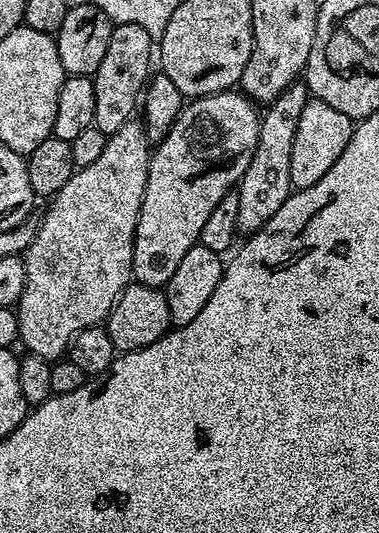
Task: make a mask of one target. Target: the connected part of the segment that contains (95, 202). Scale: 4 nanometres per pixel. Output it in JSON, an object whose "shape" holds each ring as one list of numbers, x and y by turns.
{"shape":[[131,118,127,124,120,126,120,130,116,130,106,138,104,151,101,152,100,158,96,158,96,162,92,162,92,166,84,166,75,170,72,178,68,178,68,182,64,182,61,190,53,196,49,201,50,209,43,214,42,220,37,221,38,232,34,235,34,241,28,245,24,253,26,262,26,285,22,291,22,297,19,298,16,305,18,313,18,339,21,347,26,347,25,351,31,356,39,356,48,361,59,359,69,349,72,338,76,334,80,334,80,330,85,328,99,327,110,315,110,311,114,309,114,304,120,298,120,294,126,288,126,285,132,280,132,254,134,253,134,235,136,234,136,222,140,218,140,206,144,202,144,186,148,186,148,166,150,165,150,153,152,145,146,139,141,123,137,119]]}

